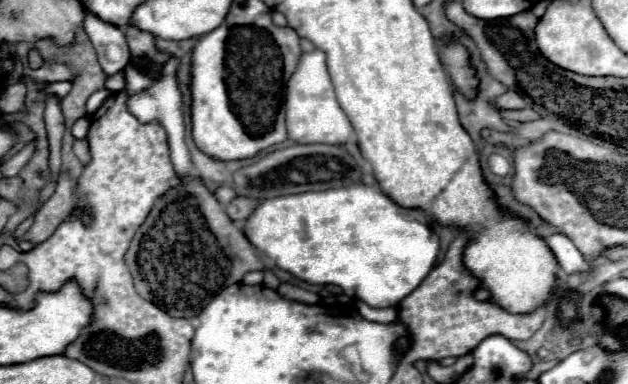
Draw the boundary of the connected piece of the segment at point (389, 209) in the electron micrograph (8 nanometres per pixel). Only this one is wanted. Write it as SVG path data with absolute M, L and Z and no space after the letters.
M349 186L349 188L337 188L337 190L333 188L333 190L323 190L323 192L303 192L303 194L289 194L289 196L275 196L275 198L269 198L269 200L261 200L259 206L245 220L245 236L255 248L259 248L263 254L267 254L275 262L277 268L281 268L281 270L285 270L285 272L293 274L295 278L305 280L309 284L341 286L347 296L357 296L359 300L363 300L371 308L397 308L401 304L401 300L405 296L409 296L423 282L423 278L433 268L433 264L437 260L437 252L439 252L439 238L431 230L431 226L427 222L427 216L421 210L401 208L393 200L389 200L379 188L371 188L371 186Z

